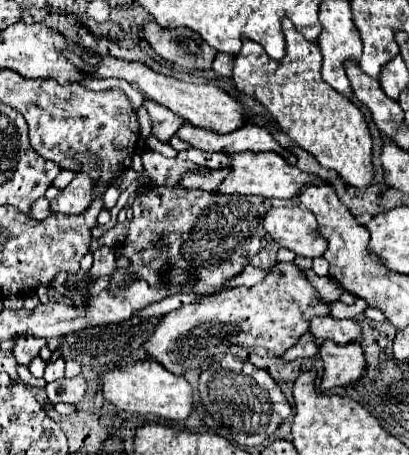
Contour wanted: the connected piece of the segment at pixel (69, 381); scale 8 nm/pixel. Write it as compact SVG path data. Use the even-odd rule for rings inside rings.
M80 373L73 378L63 378L63 380L55 380L49 382L45 386L47 396L53 404L57 402L69 402L69 404L77 404L79 400L83 400L87 391L87 383Z

